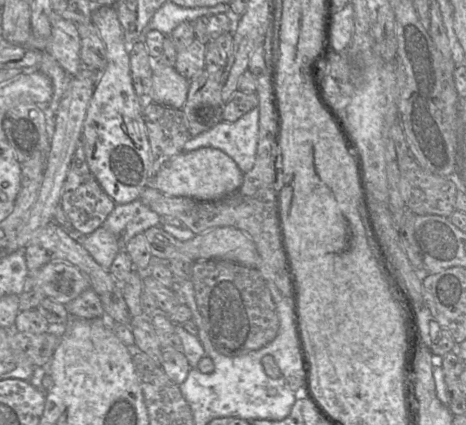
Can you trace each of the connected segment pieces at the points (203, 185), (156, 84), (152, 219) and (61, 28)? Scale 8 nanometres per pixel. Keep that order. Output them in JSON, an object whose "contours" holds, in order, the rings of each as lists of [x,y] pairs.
{"contours":[[[[203,147],[181,152],[166,162],[154,177],[147,176],[146,185],[167,196],[186,197],[197,201],[216,201],[239,189],[244,173],[224,152]]],[[[152,60],[154,103],[181,109],[187,98],[189,83],[174,67],[158,65]]],[[[138,198],[127,204],[116,204],[103,225],[114,234],[119,251],[124,251],[132,237],[158,226],[159,221],[160,216]]],[[[55,16],[51,23],[51,35],[45,50],[70,76],[75,76],[84,66],[80,59],[80,38],[77,25]]]]}

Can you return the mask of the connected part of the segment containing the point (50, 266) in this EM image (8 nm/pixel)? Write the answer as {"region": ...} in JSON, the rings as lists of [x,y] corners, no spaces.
{"region":[[[50,262],[36,271],[29,271],[26,291],[42,291],[63,305],[90,288],[88,278],[75,266],[65,262]]]}

